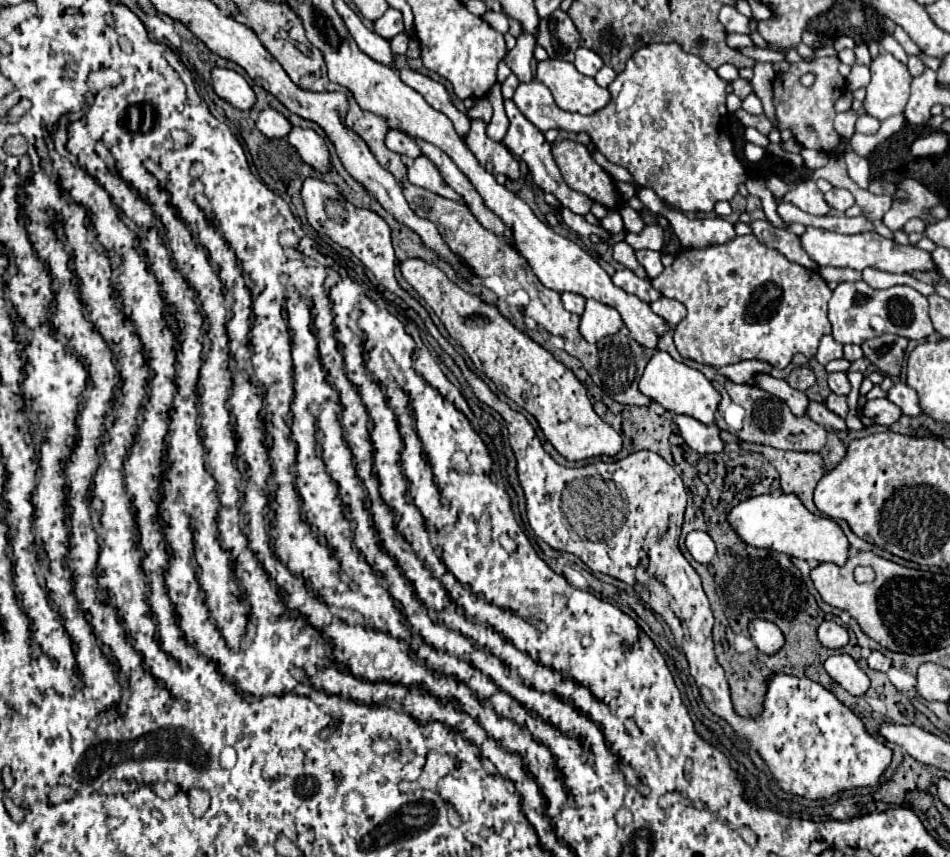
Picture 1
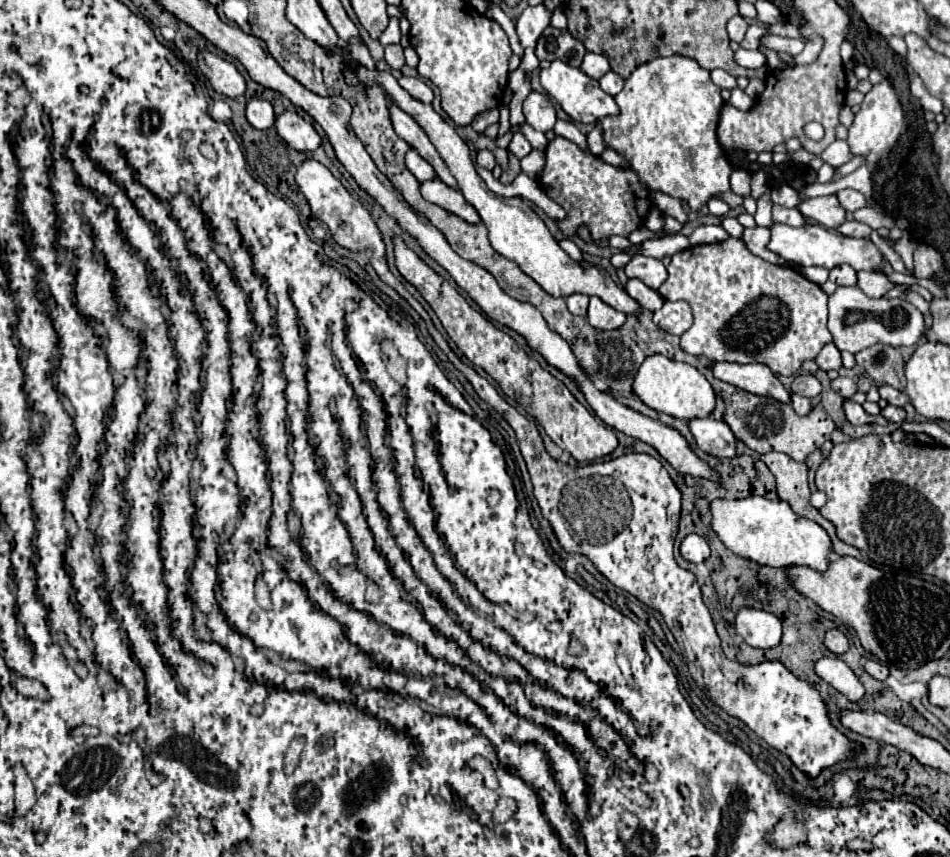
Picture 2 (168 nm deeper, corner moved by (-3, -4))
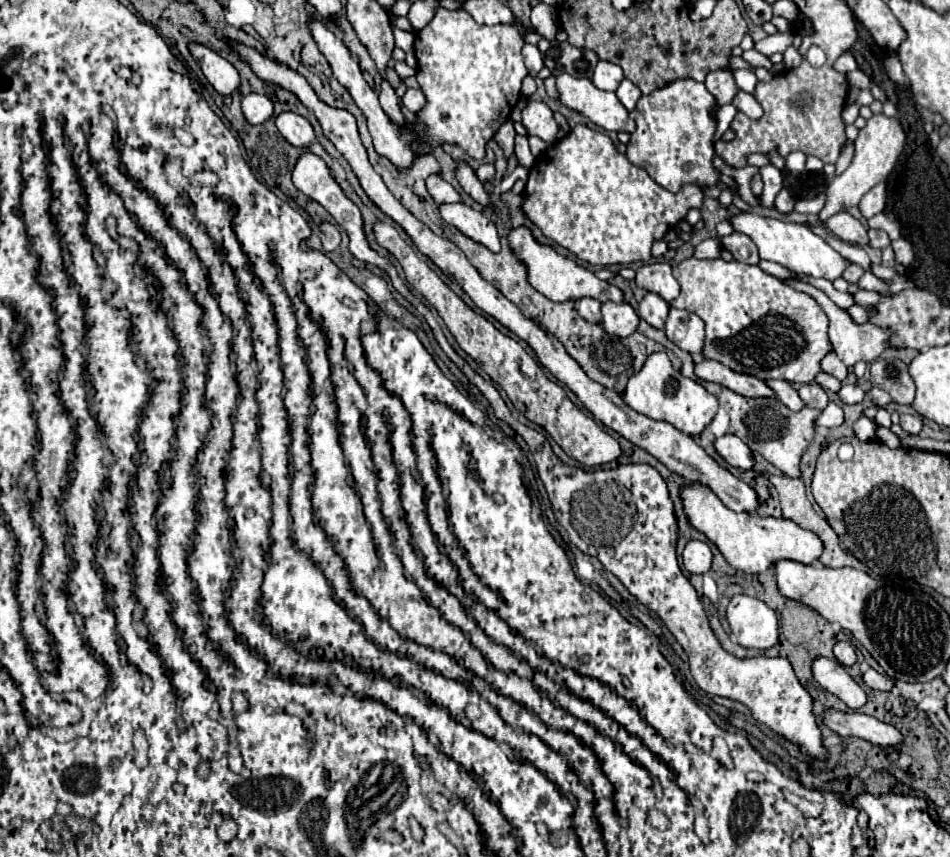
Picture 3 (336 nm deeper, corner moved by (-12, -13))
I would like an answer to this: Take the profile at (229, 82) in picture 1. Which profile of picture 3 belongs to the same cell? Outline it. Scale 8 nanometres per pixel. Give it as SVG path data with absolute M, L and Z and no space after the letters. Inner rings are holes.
M197 42L189 44L189 52L197 60L197 64L201 66L209 84L219 94L231 94L233 90L239 88L239 72L223 56L219 56L211 48L197 44Z

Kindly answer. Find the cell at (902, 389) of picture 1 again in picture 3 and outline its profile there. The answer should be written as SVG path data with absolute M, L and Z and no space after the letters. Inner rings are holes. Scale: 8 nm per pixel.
M873 386L869 392L867 392L867 396L877 404L877 406L887 406L889 402L891 402L891 396L885 392L885 390L881 390L881 388L877 388L877 386Z

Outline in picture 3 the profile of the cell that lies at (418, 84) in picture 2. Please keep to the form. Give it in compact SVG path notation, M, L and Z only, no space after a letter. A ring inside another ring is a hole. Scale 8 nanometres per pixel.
M407 88L405 96L401 98L401 104L403 104L407 110L411 110L411 112L419 112L419 110L423 108L423 102L425 102L423 92L421 92L421 90L413 90L413 88Z

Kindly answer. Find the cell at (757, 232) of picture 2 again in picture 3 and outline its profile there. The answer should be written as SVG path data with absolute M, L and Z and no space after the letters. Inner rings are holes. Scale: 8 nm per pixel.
M733 232L729 236L723 236L721 238L721 246L725 250L729 250L733 254L733 258L739 260L739 262L747 262L747 264L757 264L759 262L757 246L745 234Z

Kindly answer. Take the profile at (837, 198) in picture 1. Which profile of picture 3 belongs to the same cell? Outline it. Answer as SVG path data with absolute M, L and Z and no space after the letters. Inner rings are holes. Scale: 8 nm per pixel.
M881 182L881 184L877 184L875 188L871 188L871 190L861 198L859 210L861 210L861 214L863 214L865 218L871 218L871 216L883 212L883 208L885 208L885 198L887 198L885 188L887 188L885 182Z

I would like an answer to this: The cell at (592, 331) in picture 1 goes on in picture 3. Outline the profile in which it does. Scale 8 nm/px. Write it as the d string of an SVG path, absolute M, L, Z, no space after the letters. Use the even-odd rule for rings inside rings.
M605 302L601 326L613 336L631 336L639 326L639 316L629 302Z

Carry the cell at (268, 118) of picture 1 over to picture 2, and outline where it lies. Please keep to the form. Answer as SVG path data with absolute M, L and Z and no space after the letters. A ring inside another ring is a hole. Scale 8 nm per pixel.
M252 99L252 101L248 101L248 105L246 105L246 117L248 117L248 123L254 129L270 129L276 123L274 109L264 99Z

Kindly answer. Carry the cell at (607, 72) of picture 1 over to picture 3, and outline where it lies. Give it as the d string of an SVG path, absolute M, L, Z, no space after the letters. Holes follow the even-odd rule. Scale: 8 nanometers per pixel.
M623 80L621 86L617 88L617 96L619 96L621 104L631 112L631 110L635 110L635 106L641 98L641 90L631 80Z

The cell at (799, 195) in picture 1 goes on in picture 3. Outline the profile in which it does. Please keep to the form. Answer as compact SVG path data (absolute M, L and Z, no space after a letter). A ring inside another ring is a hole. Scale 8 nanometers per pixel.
M839 212L835 216L831 216L825 226L843 242L855 244L855 246L867 246L869 244L869 236L867 236L867 228L853 218L849 212Z

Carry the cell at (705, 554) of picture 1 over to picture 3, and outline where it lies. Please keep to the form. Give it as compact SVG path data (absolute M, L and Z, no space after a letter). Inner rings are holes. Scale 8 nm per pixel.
M691 540L683 550L683 566L691 574L705 574L711 568L711 550L705 542Z

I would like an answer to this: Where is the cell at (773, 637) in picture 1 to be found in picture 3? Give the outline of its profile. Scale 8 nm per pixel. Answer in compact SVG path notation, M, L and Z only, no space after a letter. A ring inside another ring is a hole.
M737 594L727 604L727 622L735 640L745 648L771 648L779 638L775 612L761 600Z

